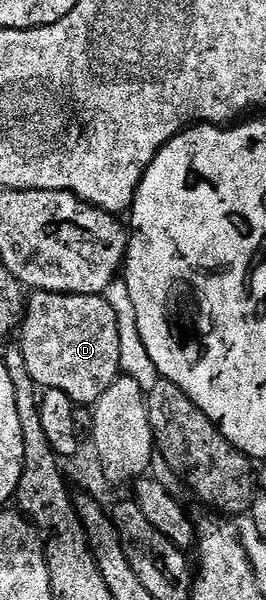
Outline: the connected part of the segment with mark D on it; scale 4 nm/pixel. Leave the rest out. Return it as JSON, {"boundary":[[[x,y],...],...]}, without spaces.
{"boundary":[[[50,290],[30,293],[19,327],[19,345],[27,360],[31,380],[45,390],[67,392],[78,407],[92,407],[122,373],[120,364],[119,324],[111,305],[99,294],[53,294]]]}

